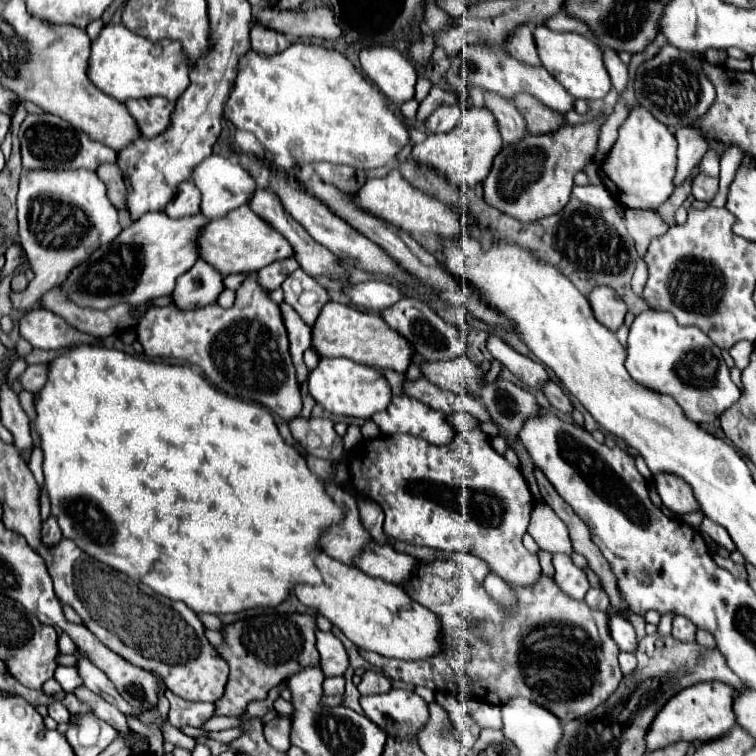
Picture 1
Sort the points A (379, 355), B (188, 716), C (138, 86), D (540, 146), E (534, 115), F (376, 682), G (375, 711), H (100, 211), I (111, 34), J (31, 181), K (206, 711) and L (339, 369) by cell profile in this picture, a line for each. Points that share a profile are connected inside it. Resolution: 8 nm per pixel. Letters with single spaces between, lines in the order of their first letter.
A
B K
C I
D
E
F
G
H J
L

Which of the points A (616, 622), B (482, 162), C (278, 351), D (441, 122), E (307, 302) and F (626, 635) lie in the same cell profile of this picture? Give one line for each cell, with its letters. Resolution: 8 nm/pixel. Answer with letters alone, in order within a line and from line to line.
A F
B
C
D
E

